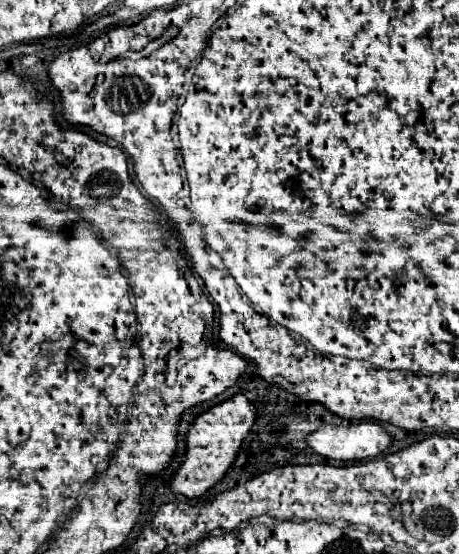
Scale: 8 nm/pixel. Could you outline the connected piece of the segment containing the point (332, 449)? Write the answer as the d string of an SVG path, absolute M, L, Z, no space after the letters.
M377 423L349 427L323 425L307 435L307 445L323 457L337 461L363 461L381 455L391 445L391 435Z

